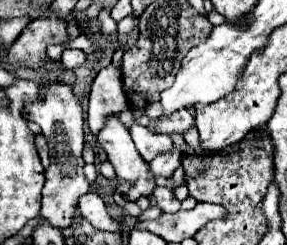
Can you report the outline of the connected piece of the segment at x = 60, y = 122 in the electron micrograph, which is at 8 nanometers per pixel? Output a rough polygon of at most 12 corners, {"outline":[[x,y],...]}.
{"outline":[[65,83],[27,117],[51,165],[41,215],[71,225],[83,177],[83,111]]}

